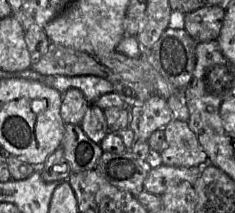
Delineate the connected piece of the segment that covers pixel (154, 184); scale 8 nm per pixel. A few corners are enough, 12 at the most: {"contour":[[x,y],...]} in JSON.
{"contour":[[201,166],[150,168],[144,190],[161,196],[170,186],[194,184]]}

